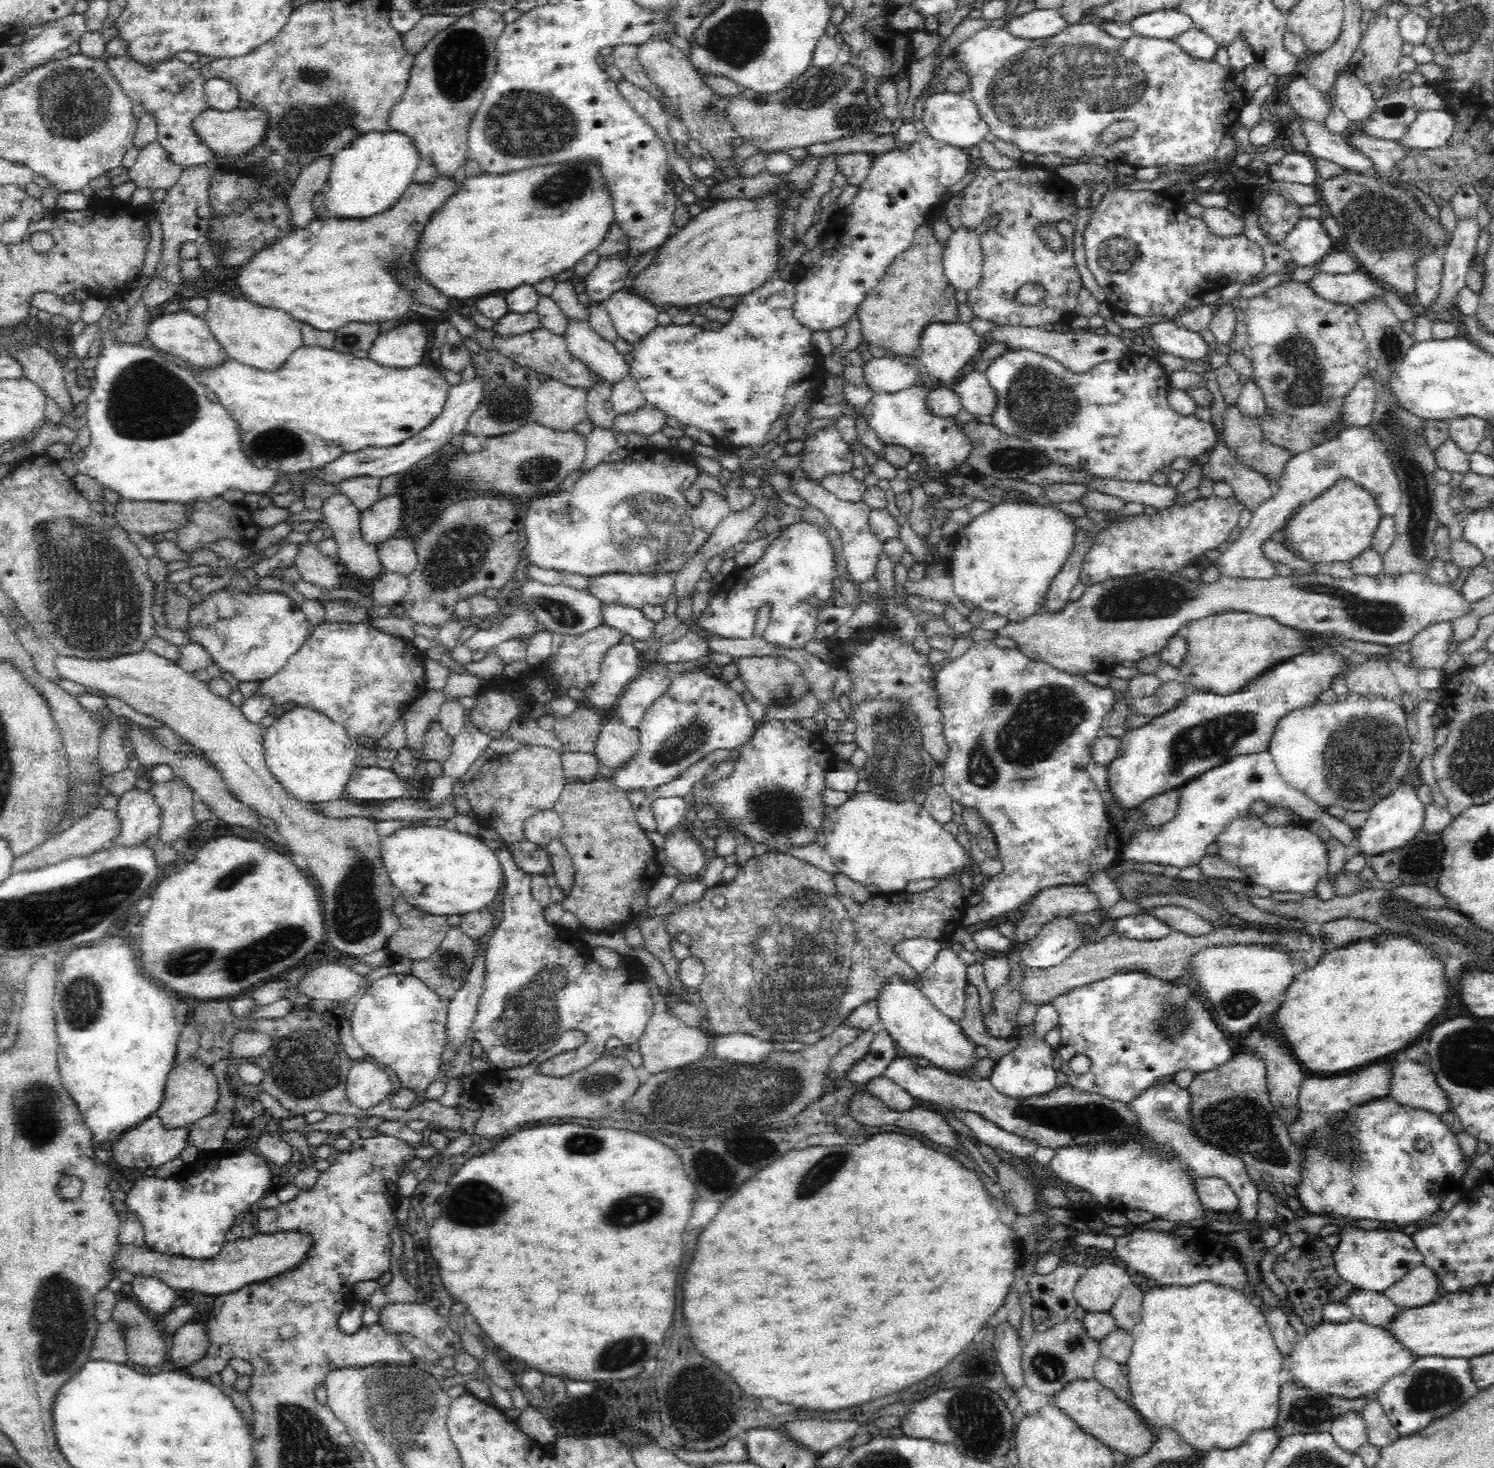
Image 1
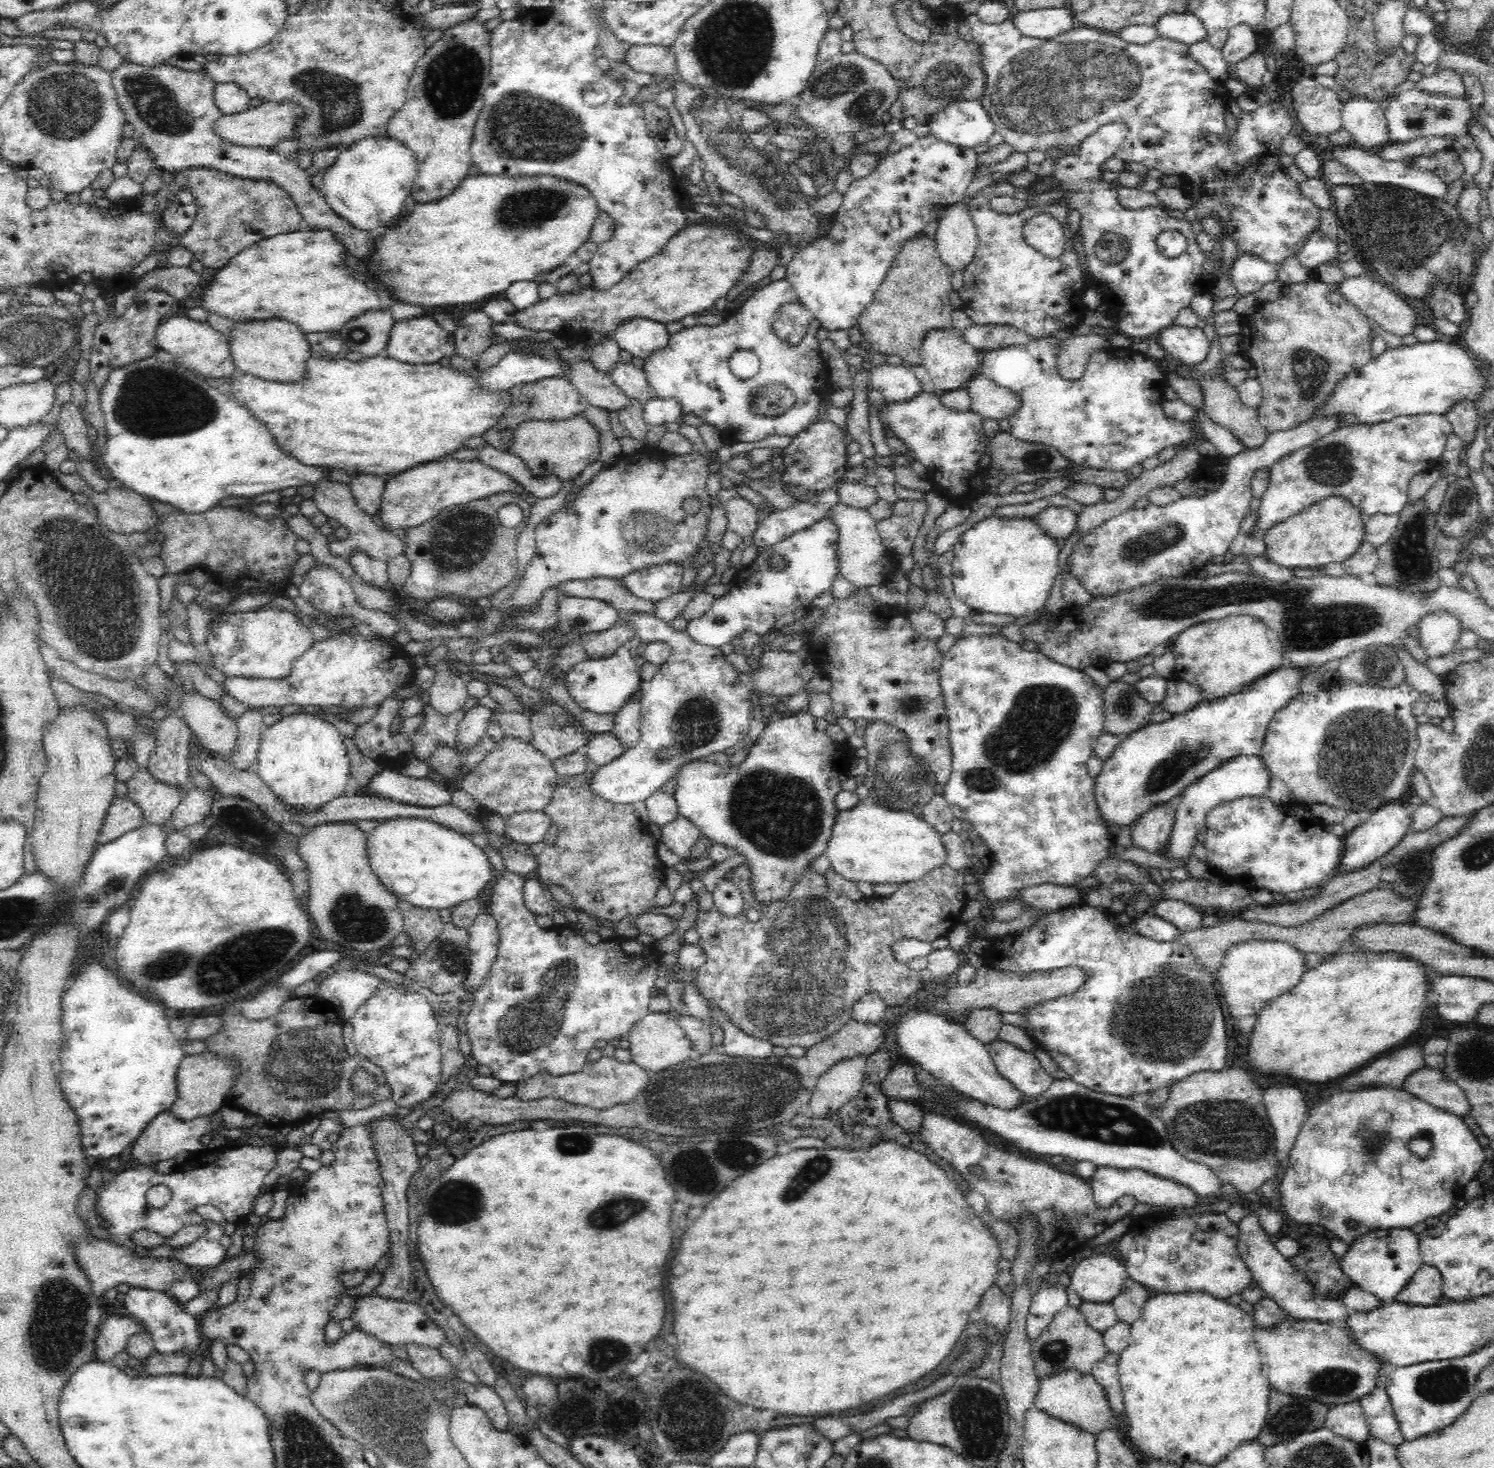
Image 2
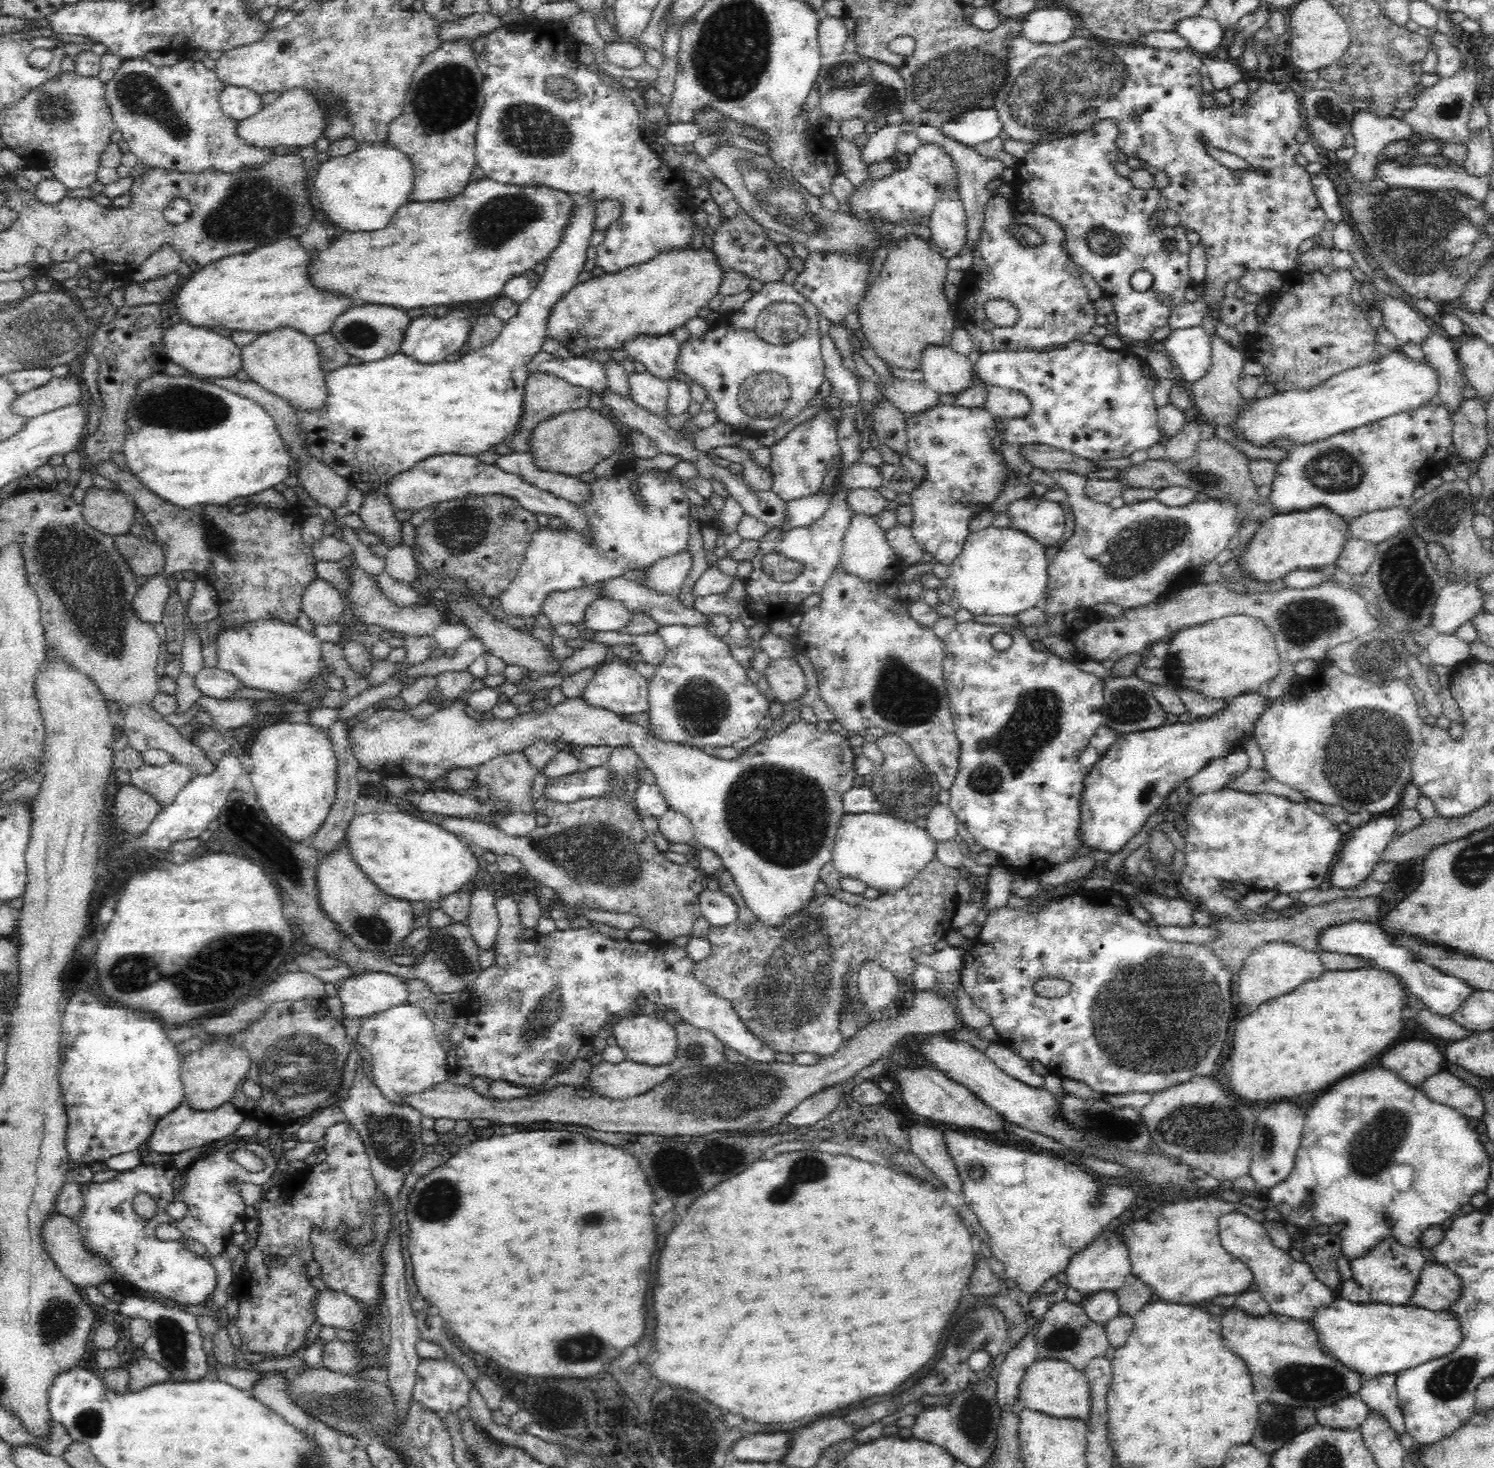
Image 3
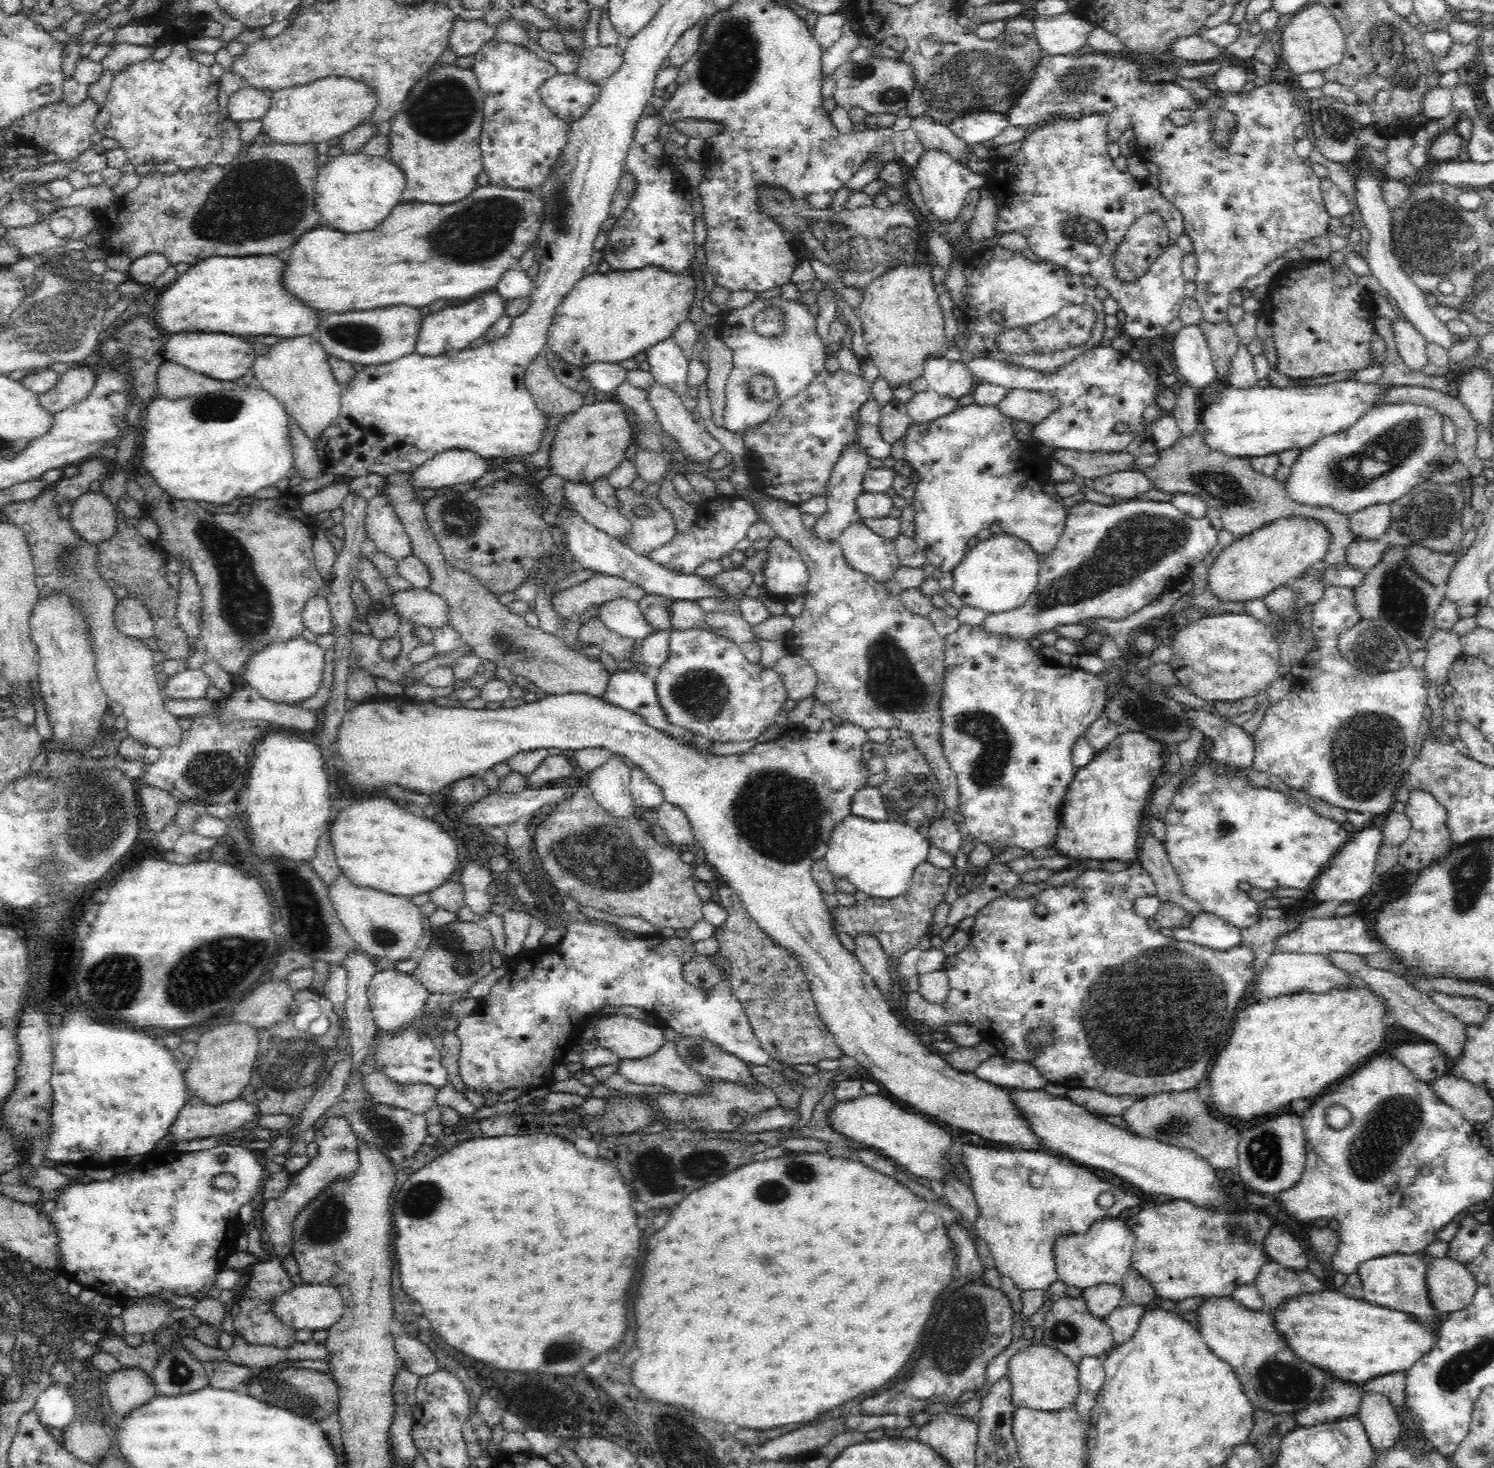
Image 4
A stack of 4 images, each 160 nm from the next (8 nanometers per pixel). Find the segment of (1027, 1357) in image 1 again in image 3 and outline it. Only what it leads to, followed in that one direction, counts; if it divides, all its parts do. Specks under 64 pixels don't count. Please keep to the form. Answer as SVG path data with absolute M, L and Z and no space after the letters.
M1067 1299L1055 1302L1044 1313L1035 1341L1037 1357L1066 1360L1080 1371L1085 1370L1091 1358L1104 1356L1109 1346L1105 1326L1090 1320L1081 1303L1072 1303Z

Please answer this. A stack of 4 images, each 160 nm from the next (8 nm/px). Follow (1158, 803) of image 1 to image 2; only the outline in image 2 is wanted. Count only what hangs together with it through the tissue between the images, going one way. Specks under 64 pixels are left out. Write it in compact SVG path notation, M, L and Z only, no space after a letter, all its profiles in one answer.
M1173 799L1150 808L1150 811L1129 828L1132 844L1152 854L1166 852L1170 846L1177 804L1177 799Z

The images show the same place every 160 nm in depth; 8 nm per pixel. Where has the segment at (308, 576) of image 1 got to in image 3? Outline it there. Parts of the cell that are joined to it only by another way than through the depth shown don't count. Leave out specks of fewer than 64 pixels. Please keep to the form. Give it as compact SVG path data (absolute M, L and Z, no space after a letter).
M316 578L313 584L304 592L302 600L303 611L315 624L336 624L342 616L342 599L323 580Z

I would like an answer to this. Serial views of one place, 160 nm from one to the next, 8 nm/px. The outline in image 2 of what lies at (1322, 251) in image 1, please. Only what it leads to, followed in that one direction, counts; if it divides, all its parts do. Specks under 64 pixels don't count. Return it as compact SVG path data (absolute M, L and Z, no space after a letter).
M1316 230L1314 234L1308 234L1303 239L1300 249L1295 251L1294 256L1299 259L1304 268L1315 270L1320 265L1325 265L1330 260L1338 258L1340 252L1337 242L1333 241L1322 231Z

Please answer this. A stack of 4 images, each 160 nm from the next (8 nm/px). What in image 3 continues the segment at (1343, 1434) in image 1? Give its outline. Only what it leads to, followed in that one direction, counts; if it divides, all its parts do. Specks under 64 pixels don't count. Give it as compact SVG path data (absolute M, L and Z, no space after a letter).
M1359 1394L1340 1397L1334 1404L1318 1408L1316 1421L1332 1429L1360 1429L1369 1409Z

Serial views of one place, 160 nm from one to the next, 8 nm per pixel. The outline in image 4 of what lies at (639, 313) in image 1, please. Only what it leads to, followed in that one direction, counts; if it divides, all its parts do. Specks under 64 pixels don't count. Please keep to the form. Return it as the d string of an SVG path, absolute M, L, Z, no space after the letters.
M670 337L645 351L650 373L656 382L677 394L680 399L689 396L688 388L689 360L684 351Z

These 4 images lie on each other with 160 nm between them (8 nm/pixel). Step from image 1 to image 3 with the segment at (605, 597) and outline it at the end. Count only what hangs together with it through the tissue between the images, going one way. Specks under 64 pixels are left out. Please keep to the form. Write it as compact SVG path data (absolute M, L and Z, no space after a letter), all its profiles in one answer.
M682 549L675 555L662 557L646 567L646 578L640 584L659 594L678 596L692 564L690 551Z

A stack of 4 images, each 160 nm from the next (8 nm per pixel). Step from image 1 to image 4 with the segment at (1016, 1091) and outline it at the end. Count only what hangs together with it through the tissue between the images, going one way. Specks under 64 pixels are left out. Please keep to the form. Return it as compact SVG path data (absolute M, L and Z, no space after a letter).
M998 1056L988 1058L973 1074L980 1080L1013 1090L1040 1090L1048 1084L1032 1059L1006 1063Z

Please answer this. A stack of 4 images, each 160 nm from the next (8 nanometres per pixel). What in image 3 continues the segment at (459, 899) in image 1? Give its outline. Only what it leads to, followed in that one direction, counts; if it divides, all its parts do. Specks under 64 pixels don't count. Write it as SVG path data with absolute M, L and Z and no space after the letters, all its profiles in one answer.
M404 809L400 812L368 812L353 816L345 828L345 846L351 854L352 862L366 878L382 892L409 903L439 901L444 895L462 889L474 878L483 865L480 854L464 844L455 834L430 820L419 818Z

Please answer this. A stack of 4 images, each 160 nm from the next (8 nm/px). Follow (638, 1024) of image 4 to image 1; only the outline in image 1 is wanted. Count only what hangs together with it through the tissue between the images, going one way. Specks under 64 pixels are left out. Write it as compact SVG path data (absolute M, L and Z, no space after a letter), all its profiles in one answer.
M644 973L644 983L648 984L648 989L651 990L651 998L655 1011L649 1018L638 1044L644 1068L646 1068L650 1075L684 1068L684 1066L690 1066L690 1064L694 1064L694 1062L711 1055L714 1036L701 1031L698 1027L692 1028L691 1026L686 1026L674 1013L668 1011L666 1002L660 997L662 990L654 982L650 973Z

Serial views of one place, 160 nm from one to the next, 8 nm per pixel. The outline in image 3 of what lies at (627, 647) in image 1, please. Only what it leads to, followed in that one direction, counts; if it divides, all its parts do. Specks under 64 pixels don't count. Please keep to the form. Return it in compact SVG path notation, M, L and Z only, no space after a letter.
M609 661L594 668L594 676L584 688L582 697L598 708L612 709L618 714L644 714L650 710L648 701L648 679L636 671L632 662Z

